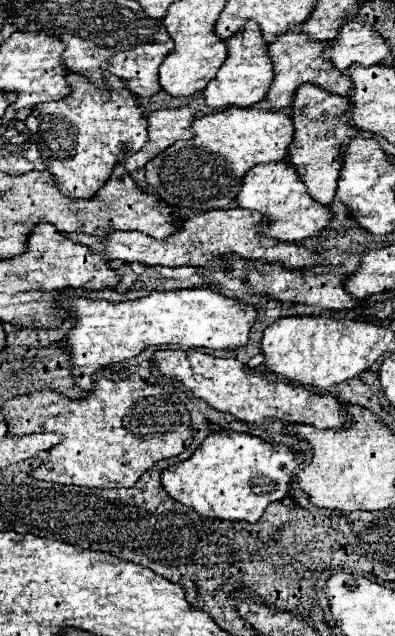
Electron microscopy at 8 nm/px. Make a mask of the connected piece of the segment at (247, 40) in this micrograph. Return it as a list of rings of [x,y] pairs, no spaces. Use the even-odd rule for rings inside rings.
[[[252,20],[246,22],[244,32],[238,32],[236,36],[228,38],[226,42],[228,42],[228,58],[226,58],[224,66],[218,70],[216,78],[204,90],[206,104],[216,110],[222,110],[228,106],[250,108],[266,98],[266,92],[268,92],[268,88],[272,84],[272,76],[274,76],[274,68],[272,68],[272,62],[268,56],[266,42],[262,38],[258,24]]]

